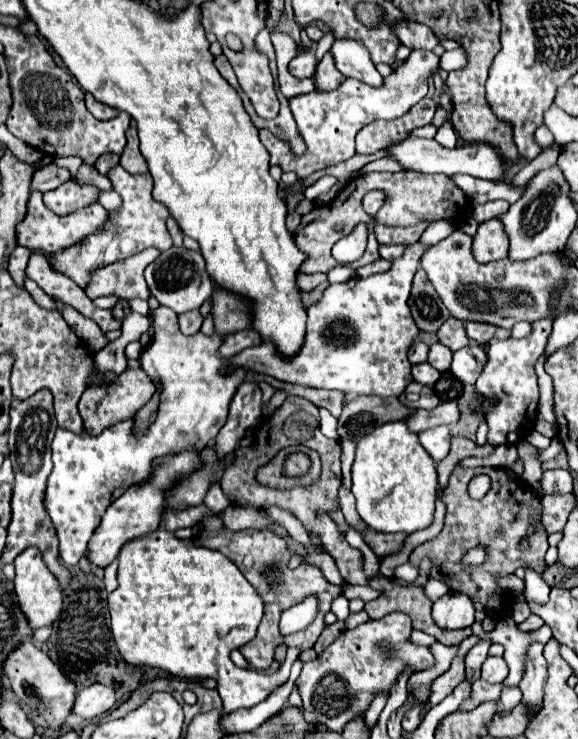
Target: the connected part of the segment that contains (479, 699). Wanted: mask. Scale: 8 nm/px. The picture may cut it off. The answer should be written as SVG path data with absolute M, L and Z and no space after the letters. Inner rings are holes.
M476 680L472 684L472 694L470 698L466 698L458 712L468 712L468 710L474 710L476 706L484 704L484 702L490 702L490 700L498 700L500 698L500 690L502 690L502 684L488 684L486 680Z

